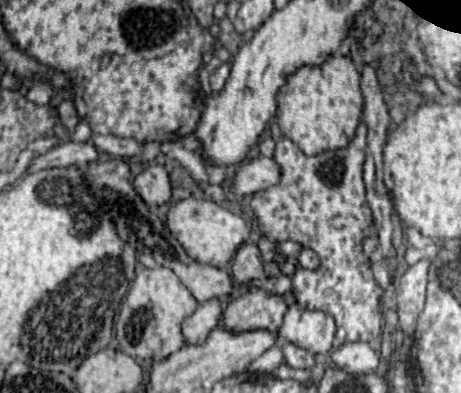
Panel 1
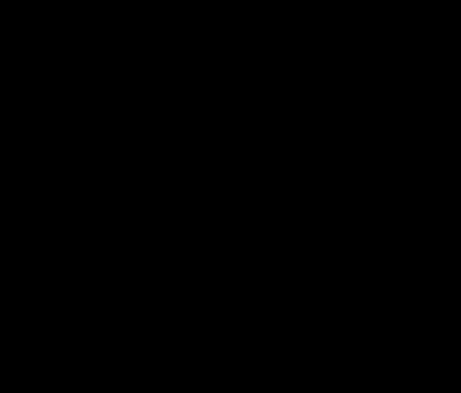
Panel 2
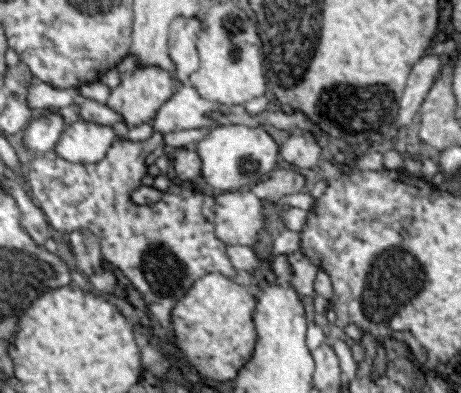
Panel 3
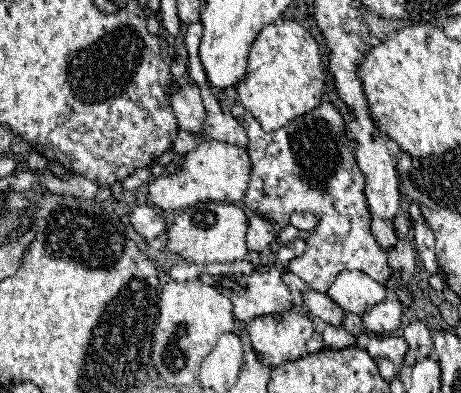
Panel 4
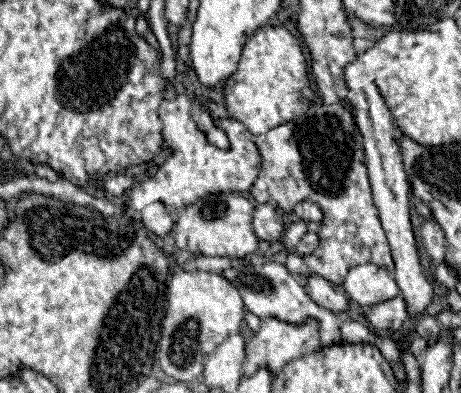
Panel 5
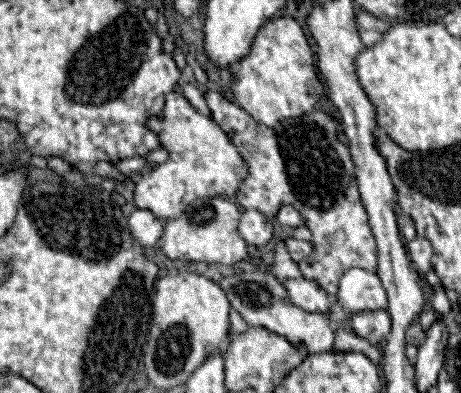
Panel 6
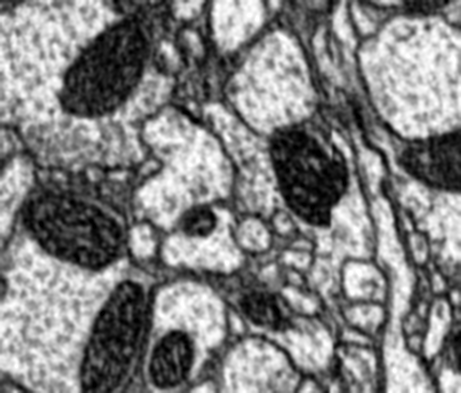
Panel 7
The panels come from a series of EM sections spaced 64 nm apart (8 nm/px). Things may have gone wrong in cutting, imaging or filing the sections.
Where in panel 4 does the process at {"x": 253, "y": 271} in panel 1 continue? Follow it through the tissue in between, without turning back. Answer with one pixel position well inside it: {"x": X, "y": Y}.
{"x": 260, "y": 233}

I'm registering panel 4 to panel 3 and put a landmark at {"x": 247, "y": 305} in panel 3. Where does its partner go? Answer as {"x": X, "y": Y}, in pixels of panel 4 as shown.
{"x": 247, "y": 88}

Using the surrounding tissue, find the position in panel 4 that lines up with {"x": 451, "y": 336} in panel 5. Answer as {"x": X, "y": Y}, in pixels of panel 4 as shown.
{"x": 440, "y": 343}

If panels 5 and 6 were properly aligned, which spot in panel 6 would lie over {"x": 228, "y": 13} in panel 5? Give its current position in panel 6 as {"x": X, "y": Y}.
{"x": 239, "y": 6}

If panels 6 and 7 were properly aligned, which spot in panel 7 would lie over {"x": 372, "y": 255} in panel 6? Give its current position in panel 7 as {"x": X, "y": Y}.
{"x": 372, "y": 245}

